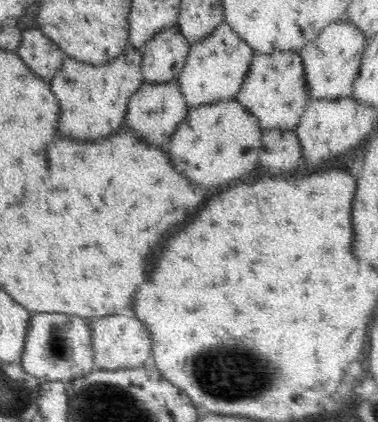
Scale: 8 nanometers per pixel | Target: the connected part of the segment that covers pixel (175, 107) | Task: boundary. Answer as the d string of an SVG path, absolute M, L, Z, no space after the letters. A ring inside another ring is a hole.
M176 79L172 82L143 82L138 92L128 102L126 124L128 128L148 144L166 144L177 126L188 114L189 106L179 89Z

